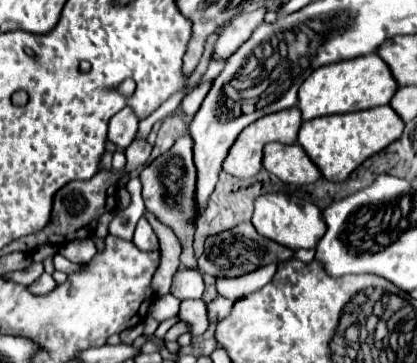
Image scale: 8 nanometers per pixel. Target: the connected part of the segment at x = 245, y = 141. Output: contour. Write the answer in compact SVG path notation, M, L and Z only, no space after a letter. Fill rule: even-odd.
M297 107L285 109L285 111L277 111L271 115L265 115L261 119L257 119L255 123L251 123L249 127L245 127L241 131L241 135L235 139L233 147L229 149L229 155L223 161L223 171L239 177L239 179L249 179L253 175L257 175L261 171L261 159L263 159L263 145L269 141L279 141L283 145L293 145L297 141L297 133L301 127L301 111Z

